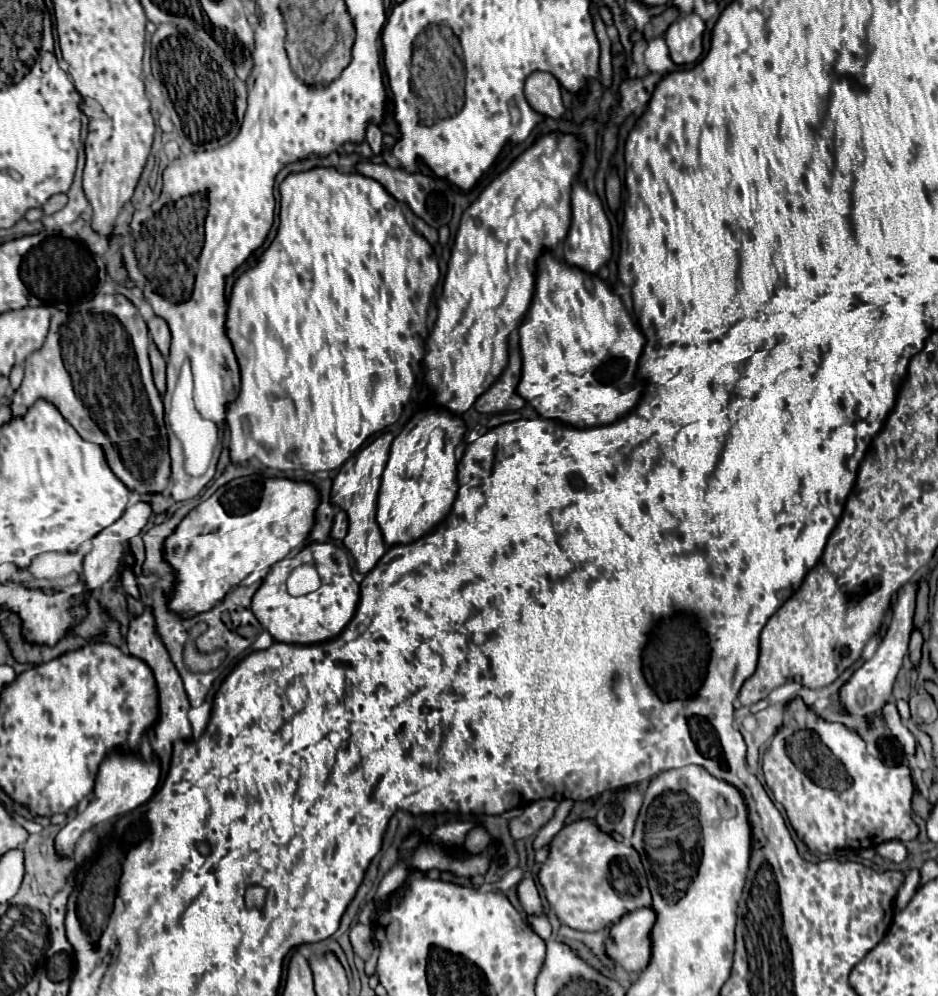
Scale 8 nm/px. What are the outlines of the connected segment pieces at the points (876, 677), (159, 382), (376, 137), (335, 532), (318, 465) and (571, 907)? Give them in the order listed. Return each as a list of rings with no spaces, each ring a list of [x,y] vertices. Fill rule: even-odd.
[[[913,579],[907,585],[903,585],[899,589],[897,595],[897,605],[893,605],[893,621],[887,629],[887,635],[883,639],[883,643],[879,645],[877,653],[865,661],[861,667],[857,667],[851,675],[851,679],[841,687],[841,699],[843,705],[847,707],[847,711],[851,715],[869,715],[877,709],[881,709],[889,697],[891,697],[891,689],[893,689],[893,681],[897,677],[897,671],[901,667],[901,661],[909,649],[909,637],[913,631],[913,615],[915,615],[915,597],[917,597],[917,589],[919,589],[919,581]]]
[[[155,345],[149,347],[149,357],[151,357],[151,367],[153,367],[153,381],[161,397],[165,395],[165,359],[161,353],[155,349]]]
[[[371,125],[371,129],[367,129],[367,143],[373,149],[373,155],[381,155],[383,153],[383,133],[377,125]]]
[[[337,511],[329,535],[331,535],[331,539],[337,539],[337,541],[341,541],[347,535],[347,515],[343,511]]]
[[[311,169],[307,173],[289,175],[281,183],[279,191],[281,211],[277,237],[263,253],[259,263],[253,269],[247,269],[235,281],[227,309],[227,335],[231,337],[241,367],[241,393],[227,411],[227,447],[231,463],[247,463],[249,459],[257,459],[265,467],[277,471],[297,471],[299,467],[305,473],[333,471],[339,469],[351,455],[355,455],[373,435],[385,431],[403,415],[421,371],[419,363],[423,359],[427,339],[427,309],[431,303],[433,287],[439,281],[439,265],[427,239],[405,221],[399,201],[395,201],[375,179],[363,177],[359,173],[339,173],[335,169]]]
[[[577,819],[565,825],[549,845],[549,857],[539,867],[539,885],[557,919],[577,931],[601,931],[617,923],[625,913],[651,905],[651,893],[639,853],[615,841],[593,819]]]

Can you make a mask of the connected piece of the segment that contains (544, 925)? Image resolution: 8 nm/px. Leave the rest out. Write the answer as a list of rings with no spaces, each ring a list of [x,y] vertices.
[[[539,915],[539,917],[529,917],[529,923],[531,923],[531,929],[541,937],[541,939],[549,939],[551,935],[551,927],[549,927],[549,919],[545,915]]]

